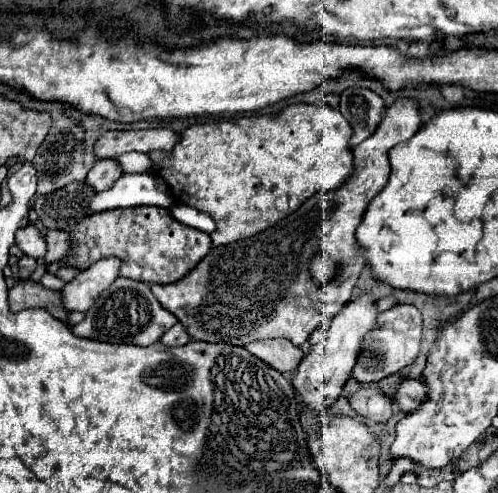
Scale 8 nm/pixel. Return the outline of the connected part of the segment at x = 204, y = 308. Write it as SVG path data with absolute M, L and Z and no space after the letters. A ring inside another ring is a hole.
M402 98L392 108L386 110L382 122L378 124L376 132L358 144L354 148L354 174L336 190L320 192L312 198L308 198L296 212L280 220L276 226L252 236L244 238L240 242L232 242L226 246L212 246L208 256L196 266L186 278L180 278L172 284L152 284L150 290L156 296L156 300L170 310L178 322L186 328L188 336L192 340L204 340L204 342L224 342L232 346L246 346L256 340L266 338L288 338L292 344L300 346L310 338L310 334L324 322L332 320L348 302L352 296L352 288L364 270L364 260L360 254L360 248L356 244L356 228L364 216L364 210L368 202L380 192L380 188L386 186L386 180L390 176L390 162L388 162L388 150L410 136L416 134L420 128L420 106L416 100ZM322 248L328 252L340 266L342 274L328 286L320 288L310 272L308 272L308 260L316 250Z

